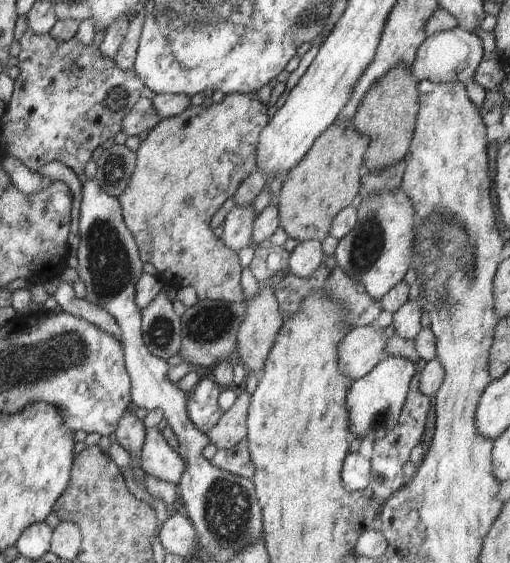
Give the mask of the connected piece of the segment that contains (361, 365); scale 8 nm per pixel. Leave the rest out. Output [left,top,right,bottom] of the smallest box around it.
[338,324,387,381]

